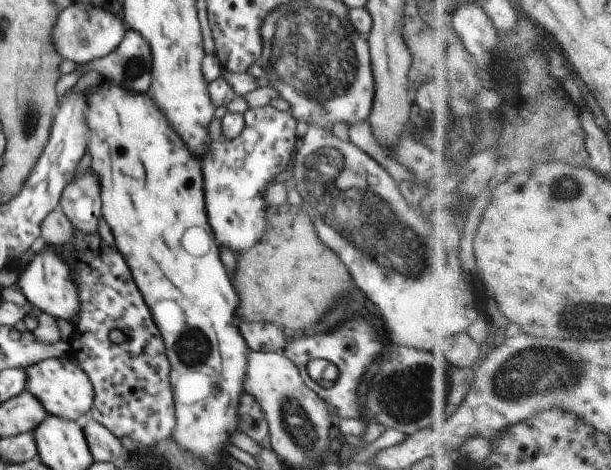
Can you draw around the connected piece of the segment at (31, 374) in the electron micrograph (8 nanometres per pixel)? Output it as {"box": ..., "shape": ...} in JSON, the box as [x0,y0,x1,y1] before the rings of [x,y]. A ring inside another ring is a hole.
{"box":[25,358,94,421],"shape":[[[73,358],[45,359],[28,366],[26,371],[25,391],[31,392],[48,414],[75,421],[91,410],[94,402],[93,385],[81,367],[74,364]]]}

